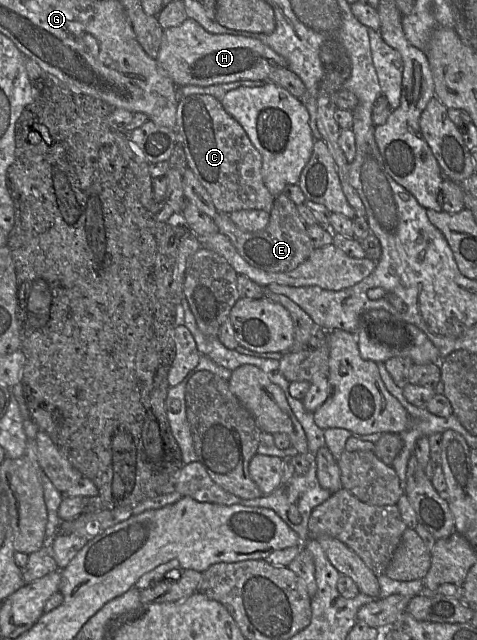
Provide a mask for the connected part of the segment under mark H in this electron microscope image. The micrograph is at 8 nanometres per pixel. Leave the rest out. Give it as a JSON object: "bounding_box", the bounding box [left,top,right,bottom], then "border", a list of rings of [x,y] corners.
{"bounding_box":[156,18,287,87],"border":[[[189,18],[177,27],[164,30],[156,61],[177,87],[204,87],[241,80],[267,81],[274,69],[287,68],[287,60],[261,41],[241,35],[211,34]]]}

